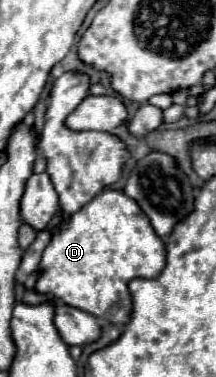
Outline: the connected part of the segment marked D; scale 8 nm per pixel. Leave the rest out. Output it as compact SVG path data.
M103 190L81 210L71 214L69 222L51 236L39 268L43 274L35 290L123 326L131 320L129 280L157 278L165 268L165 244L157 232L153 232L145 212L141 212L125 192Z

